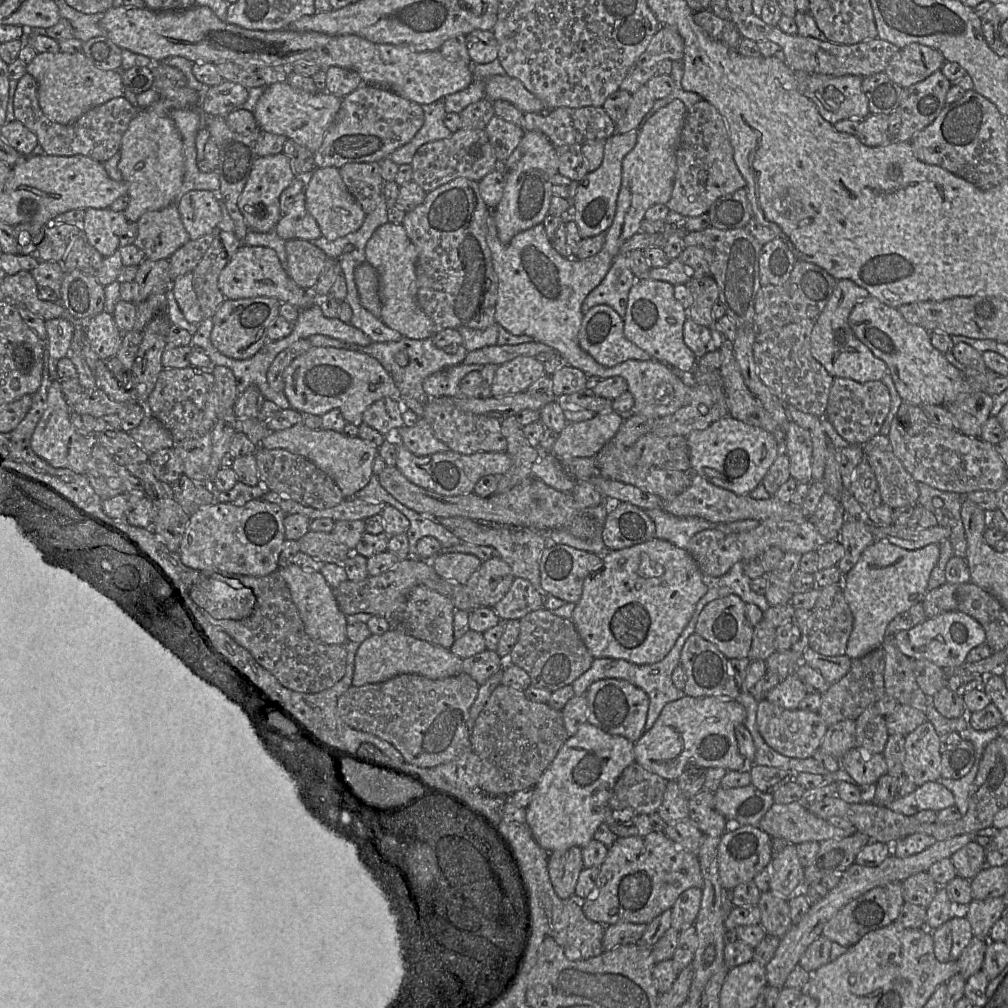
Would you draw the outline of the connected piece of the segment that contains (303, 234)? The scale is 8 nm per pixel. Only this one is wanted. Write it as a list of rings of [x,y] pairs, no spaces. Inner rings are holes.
[[[305,192],[295,197],[292,206],[281,216],[274,230],[284,241],[293,239],[314,241],[322,236],[316,220],[306,209]]]

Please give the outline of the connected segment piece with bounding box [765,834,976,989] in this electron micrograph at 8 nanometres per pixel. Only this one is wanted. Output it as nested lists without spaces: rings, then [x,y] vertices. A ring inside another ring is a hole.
[[[963,834],[946,840],[936,841],[924,851],[908,857],[897,857],[891,853],[876,866],[852,864],[842,872],[838,885],[829,890],[827,895],[820,901],[812,904],[801,921],[792,924],[787,933],[780,939],[773,958],[765,967],[767,984],[779,989],[785,987],[788,975],[799,964],[800,958],[808,946],[822,934],[824,925],[849,901],[875,887],[891,882],[903,882],[916,873],[928,871],[932,864],[944,858],[951,858],[956,851],[975,840],[975,838],[976,834]]]

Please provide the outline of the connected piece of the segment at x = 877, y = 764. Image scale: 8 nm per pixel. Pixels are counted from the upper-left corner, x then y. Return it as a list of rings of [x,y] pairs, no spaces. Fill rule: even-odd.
[[[858,746],[848,750],[840,758],[840,767],[844,768],[859,786],[876,783],[882,775],[888,773],[882,753],[873,754]]]

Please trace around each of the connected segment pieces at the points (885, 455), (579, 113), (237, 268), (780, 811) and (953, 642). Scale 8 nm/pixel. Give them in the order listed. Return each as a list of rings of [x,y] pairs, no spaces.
[[[878,434],[862,449],[877,479],[882,502],[892,509],[915,505],[919,497],[917,482],[895,455],[888,436]]]
[[[587,106],[582,108],[559,107],[545,109],[542,112],[524,113],[522,125],[524,131],[543,133],[556,147],[579,144],[581,146],[594,141],[607,140],[616,133],[615,123],[603,107]]]
[[[241,244],[231,260],[223,268],[218,278],[218,288],[229,300],[253,297],[275,298],[281,303],[289,303],[299,310],[317,303],[311,290],[297,286],[282,267],[276,252],[272,248]]]
[[[798,801],[774,803],[759,822],[759,827],[772,838],[783,838],[798,845],[803,842],[822,842],[831,838],[852,835],[856,828],[840,828],[811,813]]]
[[[948,611],[927,618],[910,629],[896,632],[894,639],[899,650],[909,658],[929,660],[948,672],[965,663],[968,653],[985,643],[986,634],[981,624],[968,614]]]

